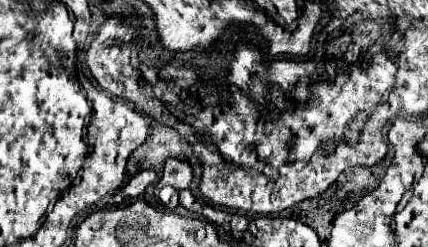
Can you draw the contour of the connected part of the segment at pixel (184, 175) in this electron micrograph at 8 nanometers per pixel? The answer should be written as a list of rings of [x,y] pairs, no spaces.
[[[168,158],[164,162],[164,170],[162,170],[162,176],[158,180],[158,188],[162,186],[174,186],[176,190],[184,190],[188,188],[192,182],[192,168],[188,162],[184,160],[178,160],[178,158]]]

